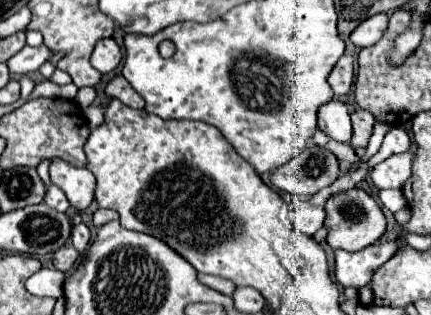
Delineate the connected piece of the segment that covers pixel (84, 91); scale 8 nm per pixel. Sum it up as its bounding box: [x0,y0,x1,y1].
[74,88,96,110]

